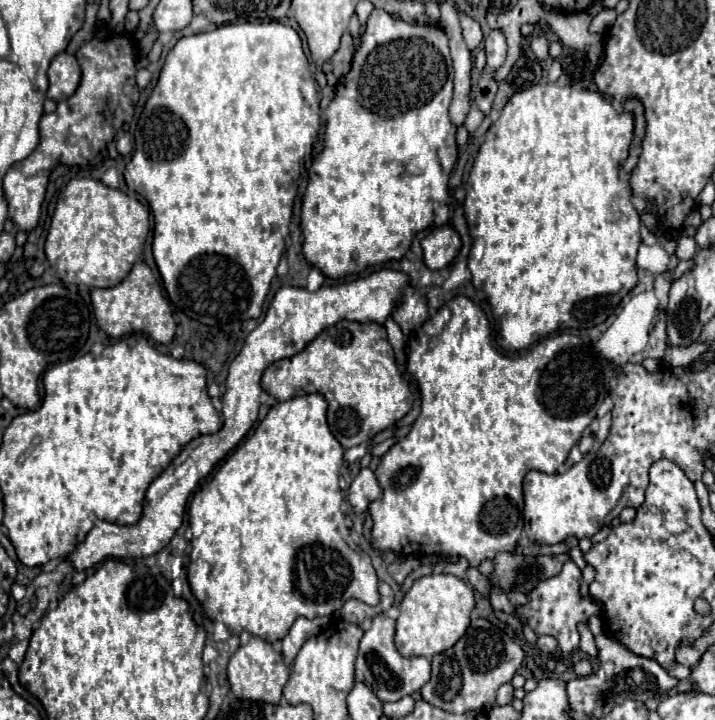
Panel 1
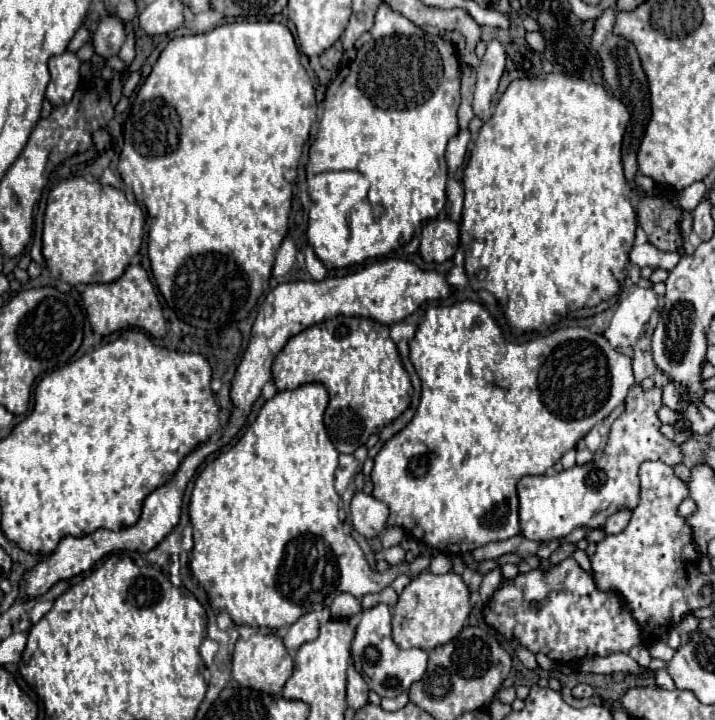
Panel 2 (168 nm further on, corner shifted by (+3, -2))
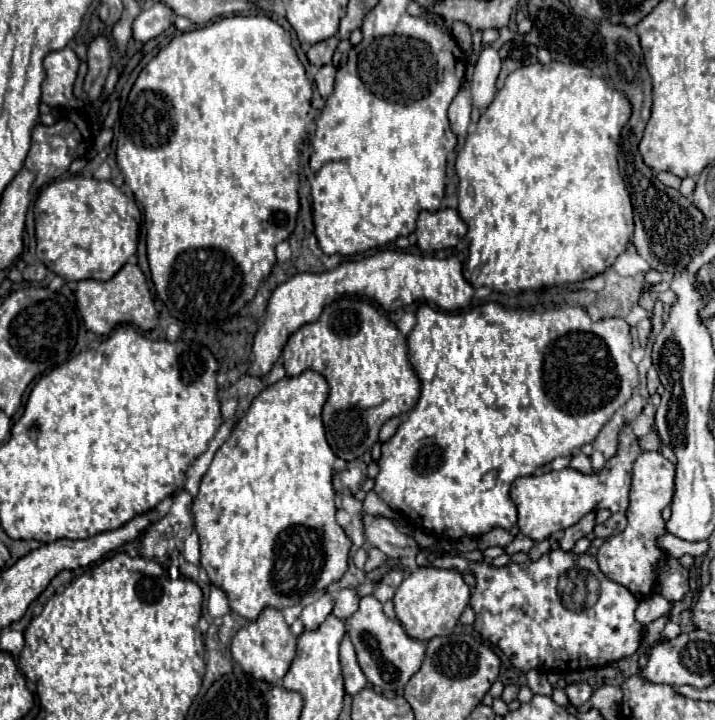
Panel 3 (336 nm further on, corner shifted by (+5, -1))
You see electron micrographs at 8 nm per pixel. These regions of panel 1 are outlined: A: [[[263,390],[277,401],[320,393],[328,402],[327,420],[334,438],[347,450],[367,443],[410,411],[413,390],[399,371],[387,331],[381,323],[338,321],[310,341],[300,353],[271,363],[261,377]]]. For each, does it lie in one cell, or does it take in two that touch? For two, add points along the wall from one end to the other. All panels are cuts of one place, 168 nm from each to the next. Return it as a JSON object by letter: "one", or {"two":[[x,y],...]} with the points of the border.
{"A":"one"}

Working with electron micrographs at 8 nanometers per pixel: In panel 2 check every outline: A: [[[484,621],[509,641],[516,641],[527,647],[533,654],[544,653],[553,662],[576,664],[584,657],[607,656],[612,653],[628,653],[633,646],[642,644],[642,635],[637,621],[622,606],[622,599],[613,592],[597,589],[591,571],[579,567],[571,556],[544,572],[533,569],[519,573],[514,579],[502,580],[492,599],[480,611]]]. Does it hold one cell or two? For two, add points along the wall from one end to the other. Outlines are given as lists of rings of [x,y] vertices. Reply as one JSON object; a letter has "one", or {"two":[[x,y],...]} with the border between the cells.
{"A":"one"}

